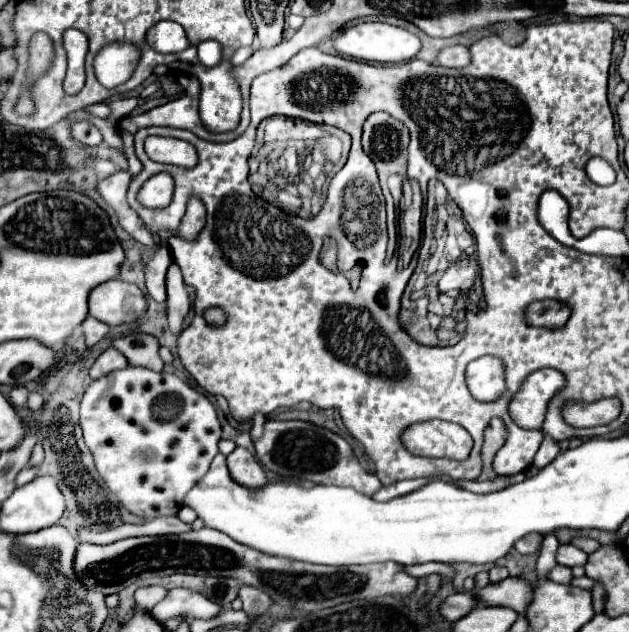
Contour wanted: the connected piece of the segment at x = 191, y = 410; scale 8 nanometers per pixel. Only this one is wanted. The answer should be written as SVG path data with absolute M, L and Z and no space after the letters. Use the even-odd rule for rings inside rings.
M127 366L91 382L81 400L79 424L83 428L83 440L95 458L99 476L119 502L143 520L175 516L183 506L185 494L207 474L211 460L219 454L221 424L211 400L179 376L153 372L149 368Z

